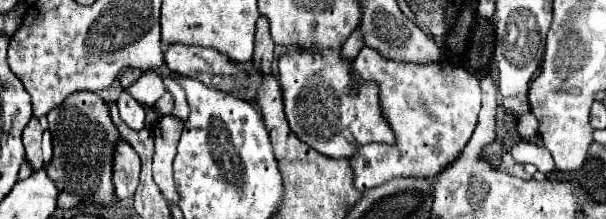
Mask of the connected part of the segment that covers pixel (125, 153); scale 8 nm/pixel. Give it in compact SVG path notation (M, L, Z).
M121 141L117 145L117 155L113 161L113 183L115 183L115 195L119 201L127 201L135 195L135 189L139 185L139 155Z

